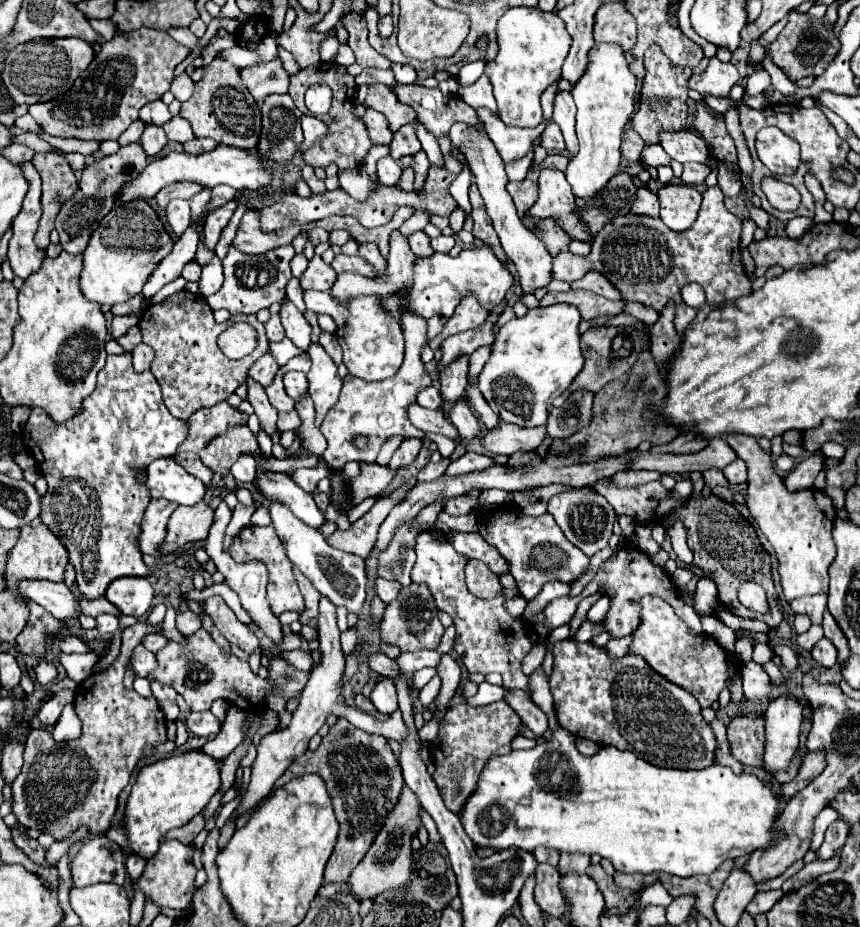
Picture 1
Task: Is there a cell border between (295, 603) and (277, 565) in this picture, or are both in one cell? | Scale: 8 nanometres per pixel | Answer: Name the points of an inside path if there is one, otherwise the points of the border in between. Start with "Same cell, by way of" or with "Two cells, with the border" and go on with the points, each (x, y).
Same cell, by way of (281, 586)

